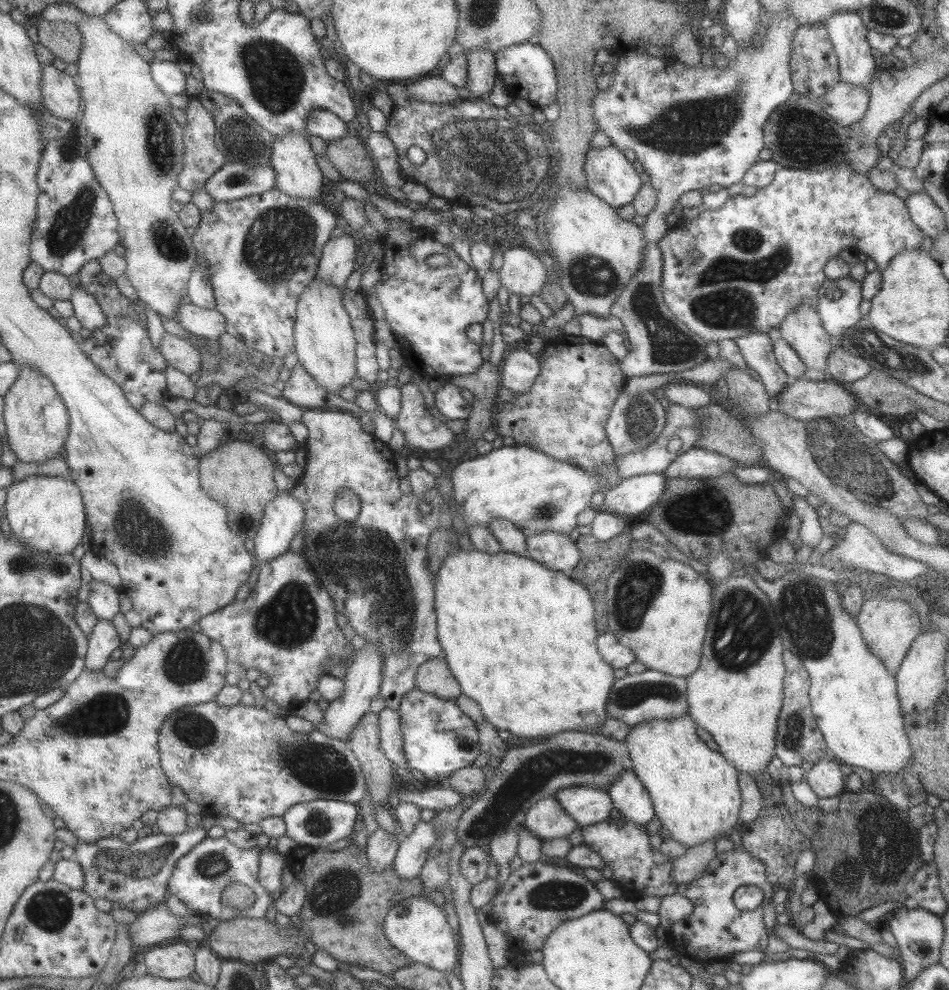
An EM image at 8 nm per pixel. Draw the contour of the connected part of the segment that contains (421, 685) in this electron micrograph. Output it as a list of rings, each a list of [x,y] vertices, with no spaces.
[[[443,655],[422,662],[414,676],[415,687],[423,692],[444,699],[456,699],[460,694],[460,686],[450,673]]]

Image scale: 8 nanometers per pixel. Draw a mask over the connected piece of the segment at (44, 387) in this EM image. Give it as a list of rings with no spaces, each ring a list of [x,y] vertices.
[[[19,367],[19,375],[3,396],[3,424],[9,450],[19,462],[45,462],[59,457],[59,450],[67,441],[69,415],[51,382],[29,367]]]

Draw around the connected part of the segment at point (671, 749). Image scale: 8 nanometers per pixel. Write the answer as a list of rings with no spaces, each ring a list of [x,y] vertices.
[[[689,714],[669,720],[650,718],[630,727],[624,738],[633,773],[649,794],[654,816],[661,823],[661,829],[669,832],[671,839],[685,847],[706,841],[715,842],[721,837],[727,837],[731,828],[738,826],[741,805],[738,771],[718,751],[710,749],[695,734],[695,725],[696,722]]]

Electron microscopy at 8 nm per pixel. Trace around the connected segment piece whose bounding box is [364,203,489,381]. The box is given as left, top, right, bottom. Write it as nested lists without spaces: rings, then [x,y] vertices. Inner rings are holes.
[[[370,204],[364,206],[369,223],[379,230],[377,242],[383,249],[383,258],[380,263],[380,277],[369,294],[377,297],[389,323],[397,346],[405,357],[405,365],[415,373],[424,375],[427,381],[444,379],[452,380],[455,377],[469,375],[476,372],[482,364],[479,345],[469,341],[465,329],[474,323],[483,323],[487,320],[489,304],[482,292],[482,279],[477,277],[477,271],[463,263],[451,247],[443,245],[435,239],[423,237],[418,228],[407,226],[407,220],[399,218],[385,218],[379,210]],[[429,254],[445,254],[447,265],[441,267],[428,267],[425,258]]]

